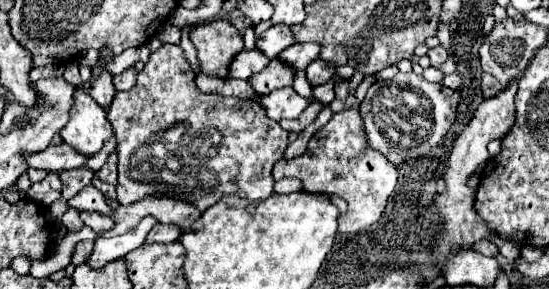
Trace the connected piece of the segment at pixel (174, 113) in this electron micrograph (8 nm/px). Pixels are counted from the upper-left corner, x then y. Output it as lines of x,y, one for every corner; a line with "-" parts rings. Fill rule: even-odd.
163,44
151,54
145,68
137,74
137,82
131,90
115,94
107,118
119,140
119,178
115,190
121,204
131,204
143,196
155,194
187,200
205,212
209,206
219,202
219,198
231,194
247,200
265,200
273,194
275,180
271,170
275,162
283,158
289,144
289,134
283,132
275,120
267,120
267,114
263,114
257,100
223,98
199,92
195,86
195,74
189,62
183,58
183,50
173,44
-
175,126
183,126
183,134
179,142
167,144
161,138
161,132

